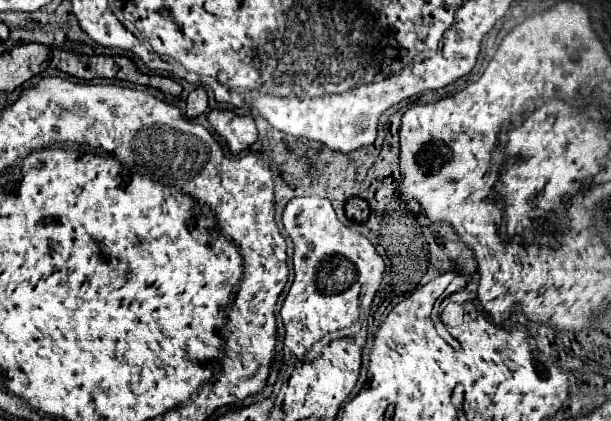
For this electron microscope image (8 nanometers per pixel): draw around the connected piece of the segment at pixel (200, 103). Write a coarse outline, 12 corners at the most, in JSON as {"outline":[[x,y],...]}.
{"outline":[[195,88],[187,96],[185,116],[207,112],[207,94]]}

